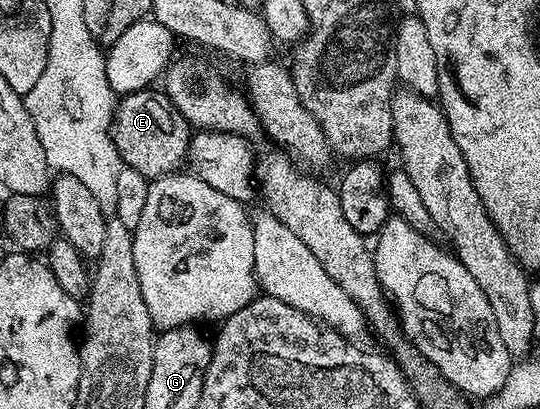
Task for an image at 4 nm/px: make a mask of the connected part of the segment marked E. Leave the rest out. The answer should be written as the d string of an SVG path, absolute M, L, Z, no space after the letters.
M149 87L125 93L117 100L116 113L112 117L112 142L127 168L136 169L149 179L164 179L185 164L193 130L168 94L154 90Z

